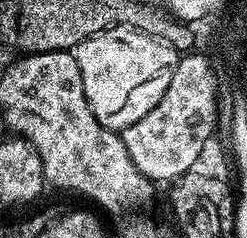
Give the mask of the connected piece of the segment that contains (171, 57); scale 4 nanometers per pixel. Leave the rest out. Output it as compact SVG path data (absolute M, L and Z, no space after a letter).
M110 26L108 30L102 30L100 34L89 36L77 44L73 53L77 68L81 68L81 84L85 84L85 96L89 100L89 108L93 108L93 116L97 116L102 126L116 132L122 132L129 124L141 120L141 116L145 116L145 112L149 112L149 108L153 108L153 104L165 96L180 59L175 47L168 42L131 26Z

